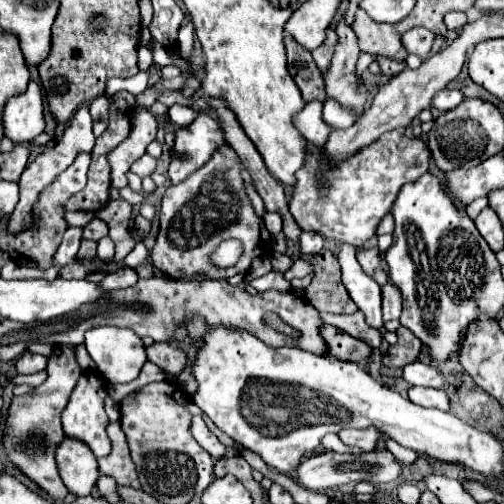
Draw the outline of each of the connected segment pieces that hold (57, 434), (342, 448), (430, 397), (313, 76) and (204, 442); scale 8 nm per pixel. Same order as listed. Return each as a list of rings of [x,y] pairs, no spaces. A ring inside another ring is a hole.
[[[57,345],[53,347],[53,353],[49,357],[49,363],[45,367],[47,379],[33,387],[33,393],[25,393],[21,397],[13,397],[5,427],[5,449],[9,453],[9,459],[29,477],[33,479],[41,489],[45,489],[53,499],[63,501],[69,493],[59,477],[57,463],[55,463],[55,447],[65,437],[61,429],[61,413],[69,401],[71,391],[75,389],[75,383],[81,375],[81,367],[75,359],[75,347],[69,345]]]
[[[333,433],[325,435],[325,437],[321,439],[321,445],[323,445],[325,449],[337,451],[337,453],[359,453],[359,451],[361,451],[361,449],[357,449],[357,447],[347,447],[347,445],[345,445],[343,441],[339,441],[339,437],[333,435]]]
[[[411,387],[409,389],[409,399],[415,405],[421,407],[433,407],[441,411],[449,411],[449,397],[443,389],[427,389],[427,387]]]
[[[285,35],[285,47],[287,47],[287,69],[297,83],[301,95],[305,101],[325,101],[325,83],[319,67],[315,65],[311,53],[307,49],[301,49],[293,37]]]
[[[199,415],[193,417],[191,433],[193,433],[195,441],[197,441],[207,453],[211,453],[211,457],[221,459],[223,455],[227,455],[227,447],[225,447],[225,445],[223,445],[223,443],[209,431],[209,427],[207,427],[205,421],[203,421],[203,417],[199,417]]]

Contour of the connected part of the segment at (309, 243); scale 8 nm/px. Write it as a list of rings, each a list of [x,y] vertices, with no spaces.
[[[301,231],[299,237],[299,255],[301,257],[313,257],[323,249],[323,237],[315,231]]]

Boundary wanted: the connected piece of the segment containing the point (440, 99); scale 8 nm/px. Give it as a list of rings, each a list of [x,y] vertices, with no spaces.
[[[441,89],[437,91],[437,95],[433,97],[431,105],[439,111],[451,111],[453,107],[457,107],[463,101],[463,93],[457,89]]]

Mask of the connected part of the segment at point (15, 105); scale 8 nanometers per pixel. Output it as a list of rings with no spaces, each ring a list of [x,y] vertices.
[[[29,81],[29,87],[23,95],[11,97],[5,105],[3,113],[5,137],[15,143],[33,141],[37,135],[45,131],[43,117],[43,97],[41,87],[35,81]]]

